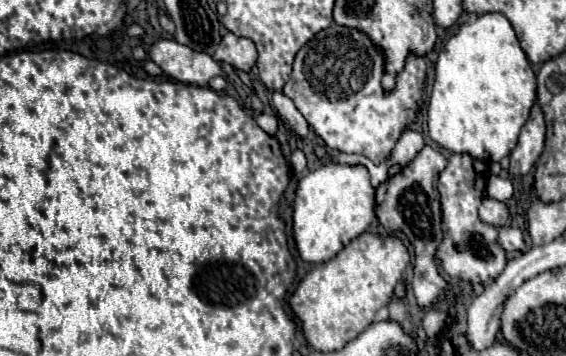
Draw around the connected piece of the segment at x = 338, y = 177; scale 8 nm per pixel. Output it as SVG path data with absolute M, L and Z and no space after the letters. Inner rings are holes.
M327 160L308 173L296 191L294 201L294 239L298 253L308 263L332 259L346 243L364 233L374 221L374 187L364 165L340 165Z

